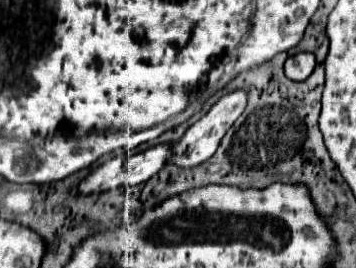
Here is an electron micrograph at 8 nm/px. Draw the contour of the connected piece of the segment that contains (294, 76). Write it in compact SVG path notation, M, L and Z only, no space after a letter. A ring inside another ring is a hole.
M296 53L292 57L288 57L284 69L286 69L286 77L290 77L292 81L304 81L310 77L310 73L314 71L314 55L312 53Z

